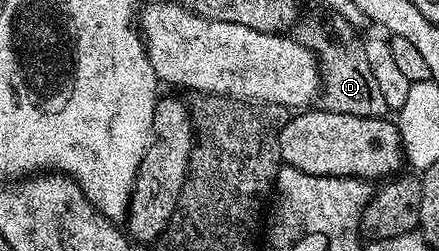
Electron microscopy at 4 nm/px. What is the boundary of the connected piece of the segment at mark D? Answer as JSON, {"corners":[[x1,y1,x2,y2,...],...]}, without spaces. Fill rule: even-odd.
{"corners":[[324,16,299,27,298,40,306,49,314,51,320,64,322,75,322,106,325,110,353,114,363,118,383,118,389,113,386,100,382,100,382,92,374,80,374,72,370,72,370,60,366,60,365,39,359,38,357,27,351,26,346,19,339,16]]}

